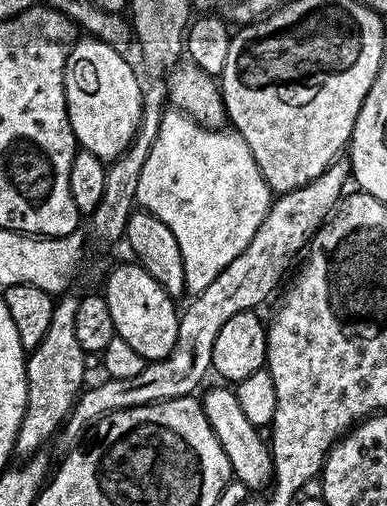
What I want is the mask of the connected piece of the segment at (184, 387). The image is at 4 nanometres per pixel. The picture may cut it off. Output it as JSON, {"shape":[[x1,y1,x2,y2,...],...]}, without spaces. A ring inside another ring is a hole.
{"shape":[[340,157,329,169,325,169,325,173,321,173,321,177,309,181,309,185,282,192,265,213,265,221,257,225,257,233,253,233,253,241,245,245,245,253,241,253,241,257,235,257,225,269,221,269,221,273,217,273,217,281,198,292,187,308,182,308,177,341,171,352,163,359,148,362,147,367,141,369,137,377,129,377,129,381,104,378,103,383,96,387,88,386,80,394,61,428,61,437,63,435,67,445,78,444,88,428,108,411,160,403,162,399,176,399,182,395,195,395,204,386,203,378,211,371,213,341,221,325,225,325,225,321,229,321,233,313,262,308,262,303,274,293,275,286,284,282,283,274,286,273,291,258,310,244,315,232,336,210,337,204,345,195,343,186,351,178,350,162]]}

